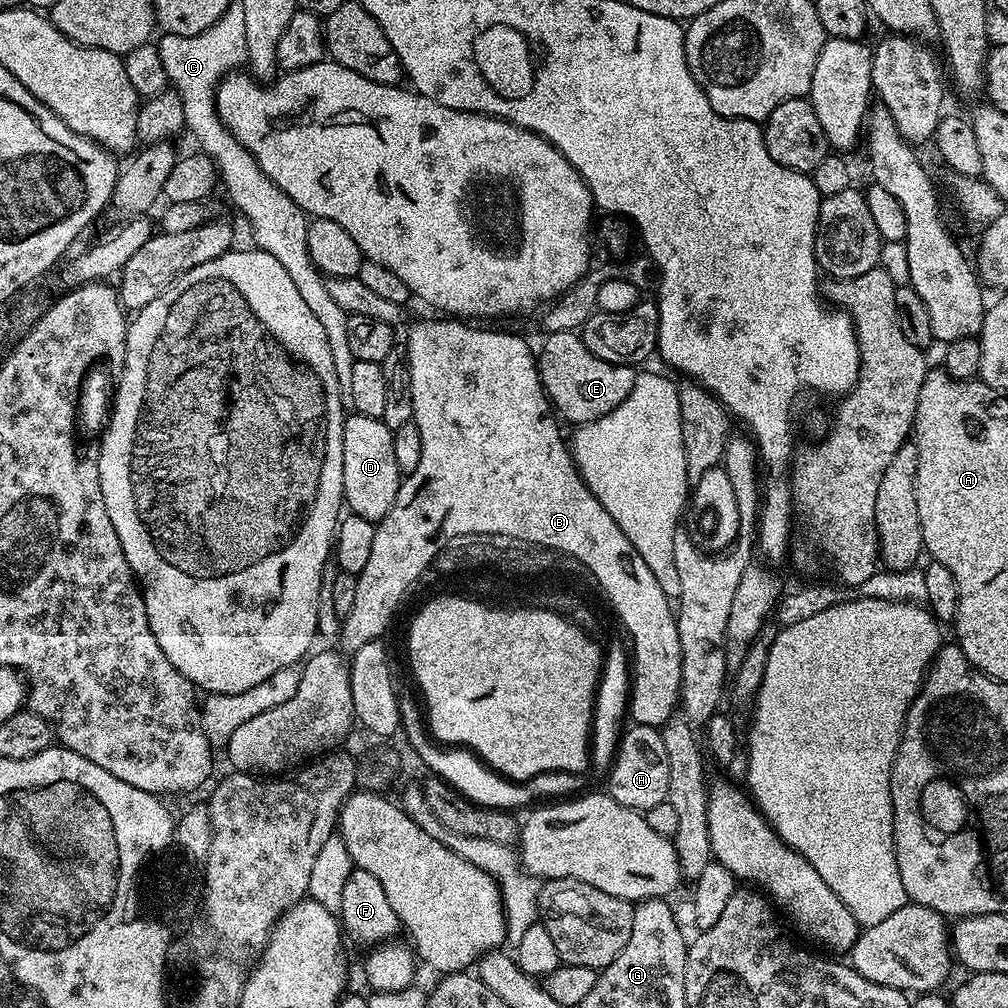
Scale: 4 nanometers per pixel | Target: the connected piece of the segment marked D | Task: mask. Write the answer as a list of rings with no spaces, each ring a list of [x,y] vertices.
[[[348,414],[344,417],[344,437],[342,438],[342,486],[344,487],[344,504],[347,511],[358,518],[379,522],[390,514],[394,498],[400,489],[402,474],[398,470],[398,461],[394,458],[393,429],[387,428],[380,418]]]

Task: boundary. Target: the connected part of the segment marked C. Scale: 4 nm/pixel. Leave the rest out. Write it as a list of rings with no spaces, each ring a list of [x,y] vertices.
[[[234,2],[222,14],[222,18],[218,18],[218,22],[214,22],[214,26],[202,30],[202,34],[193,36],[164,34],[159,38],[161,40],[158,40],[158,47],[164,73],[168,76],[171,91],[176,92],[178,98],[182,98],[182,114],[187,135],[196,136],[196,144],[200,147],[197,149],[216,163],[219,183],[228,191],[233,206],[248,219],[248,224],[252,227],[251,243],[260,251],[273,256],[277,262],[278,258],[280,258],[280,262],[284,261],[282,248],[286,246],[286,242],[298,242],[302,248],[302,254],[308,253],[309,217],[287,194],[278,190],[278,186],[274,186],[274,182],[270,182],[270,178],[266,178],[266,174],[262,174],[262,170],[258,166],[258,162],[254,162],[250,150],[246,150],[246,146],[242,146],[242,142],[238,142],[238,138],[234,138],[232,131],[220,121],[220,115],[216,109],[216,87],[229,72],[237,71],[248,59],[246,54],[246,10],[242,10],[239,2]]]

